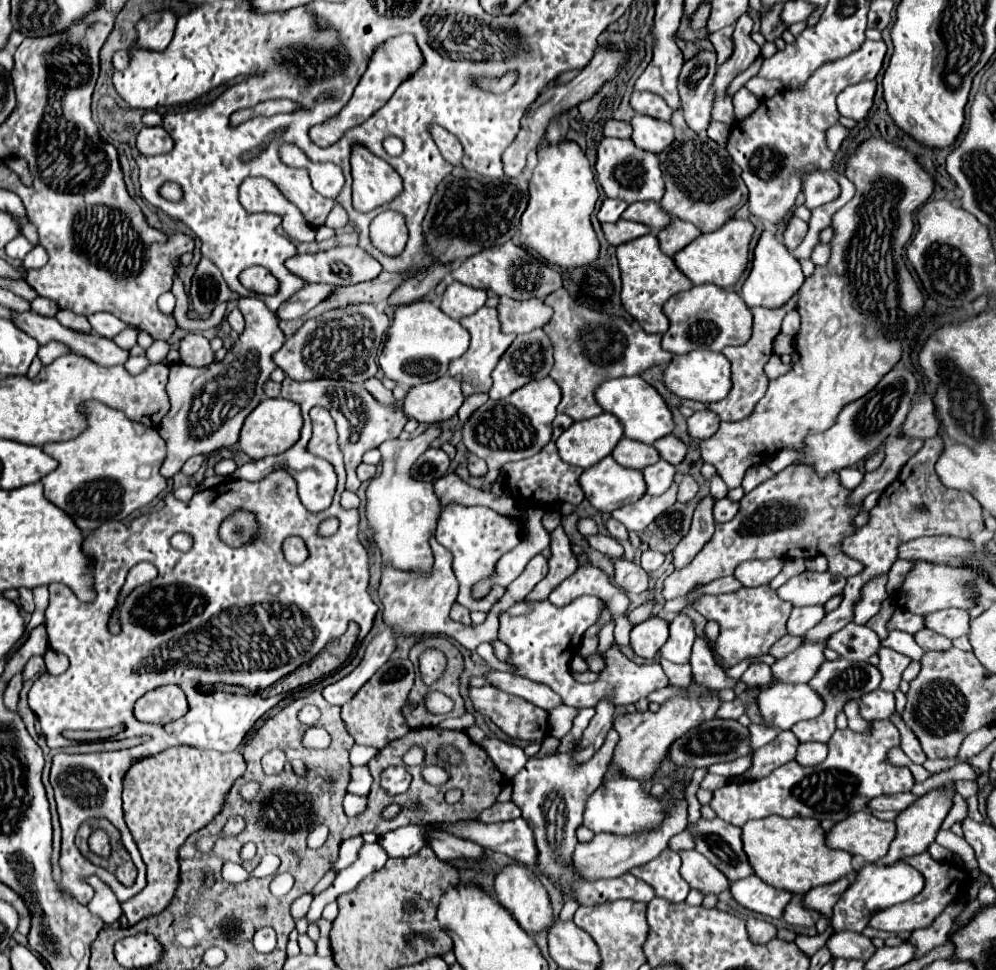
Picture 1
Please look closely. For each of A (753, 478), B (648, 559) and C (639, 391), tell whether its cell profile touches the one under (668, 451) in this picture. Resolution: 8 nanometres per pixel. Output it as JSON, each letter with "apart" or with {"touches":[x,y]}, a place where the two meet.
{"A":"apart","B":"apart","C":{"touches":[661,436]}}

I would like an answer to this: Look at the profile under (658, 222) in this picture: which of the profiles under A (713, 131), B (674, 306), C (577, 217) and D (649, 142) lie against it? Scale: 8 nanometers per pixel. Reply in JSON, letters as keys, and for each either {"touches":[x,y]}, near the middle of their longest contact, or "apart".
{"A":"apart","B":"apart","C":"apart","D":"apart"}

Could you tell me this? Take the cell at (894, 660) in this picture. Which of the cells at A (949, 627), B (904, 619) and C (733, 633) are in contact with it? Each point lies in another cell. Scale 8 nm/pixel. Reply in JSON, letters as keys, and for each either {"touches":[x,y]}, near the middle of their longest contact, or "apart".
{"A":"apart","B":"apart","C":"apart"}

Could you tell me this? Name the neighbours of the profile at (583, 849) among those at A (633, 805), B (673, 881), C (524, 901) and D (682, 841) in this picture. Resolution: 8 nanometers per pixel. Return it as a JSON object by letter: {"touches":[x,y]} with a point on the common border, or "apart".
{"A":{"touches":[642,831]},"B":{"touches":[649,860]},"C":"apart","D":{"touches":[673,836]}}

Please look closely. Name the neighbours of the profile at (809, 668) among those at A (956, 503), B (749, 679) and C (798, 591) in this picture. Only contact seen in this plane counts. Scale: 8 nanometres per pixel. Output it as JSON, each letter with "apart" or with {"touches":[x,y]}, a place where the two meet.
{"A":{"touches":[815,641]},"B":{"touches":[774,674]},"C":"apart"}

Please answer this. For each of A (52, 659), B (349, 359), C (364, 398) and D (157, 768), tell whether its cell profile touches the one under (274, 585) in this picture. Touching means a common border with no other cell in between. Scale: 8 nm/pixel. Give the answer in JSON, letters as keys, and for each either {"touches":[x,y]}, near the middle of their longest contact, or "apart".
{"A":{"touches":[62,654]},"B":"apart","C":{"touches":[336,434]},"D":{"touches":[123,808]}}

